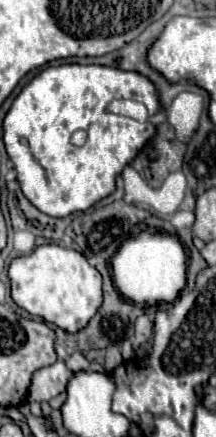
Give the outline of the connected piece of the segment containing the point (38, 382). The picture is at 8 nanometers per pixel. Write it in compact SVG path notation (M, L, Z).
M55 361L49 367L37 369L37 373L33 373L33 381L29 387L29 401L49 401L51 397L59 395L65 391L69 377L73 375L73 371L69 371L65 367L63 361Z

